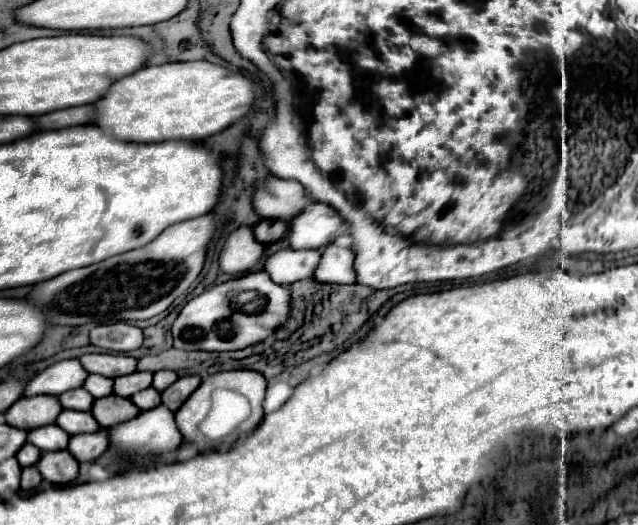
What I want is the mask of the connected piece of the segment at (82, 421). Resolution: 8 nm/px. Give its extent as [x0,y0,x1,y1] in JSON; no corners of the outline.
[56,410,100,436]

